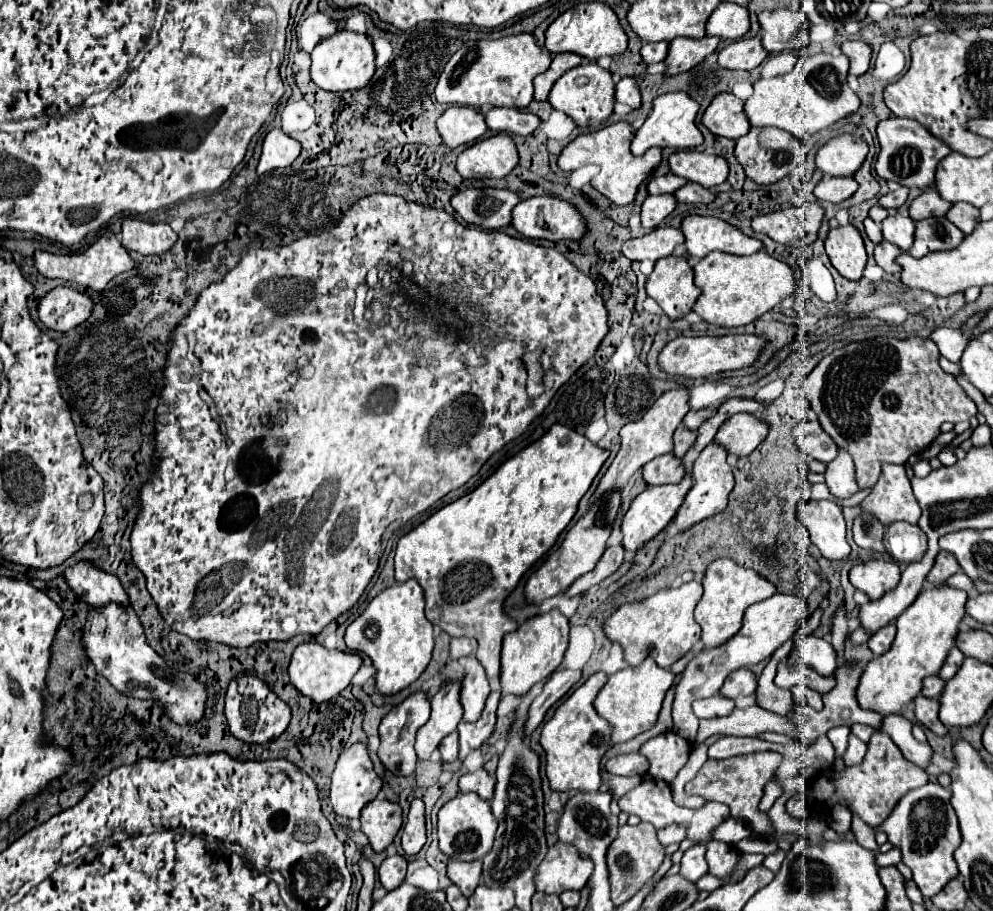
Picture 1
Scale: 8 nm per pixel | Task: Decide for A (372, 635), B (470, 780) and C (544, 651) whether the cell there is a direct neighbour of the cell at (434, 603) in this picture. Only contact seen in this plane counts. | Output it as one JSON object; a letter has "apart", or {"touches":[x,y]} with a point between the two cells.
{"A":{"touches":[423,596]},"B":"apart","C":{"touches":[500,651]}}

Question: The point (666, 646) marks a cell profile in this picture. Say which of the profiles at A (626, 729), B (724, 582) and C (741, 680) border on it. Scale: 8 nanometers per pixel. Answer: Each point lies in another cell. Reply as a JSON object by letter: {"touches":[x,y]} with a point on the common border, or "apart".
{"A":{"touches":[652,660]},"B":{"touches":[693,612]},"C":"apart"}

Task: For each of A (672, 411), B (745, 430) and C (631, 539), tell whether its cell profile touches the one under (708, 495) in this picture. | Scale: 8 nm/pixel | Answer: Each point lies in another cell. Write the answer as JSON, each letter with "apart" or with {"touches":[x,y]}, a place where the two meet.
{"A":"apart","B":{"touches":[722,446]},"C":{"touches":[686,495]}}

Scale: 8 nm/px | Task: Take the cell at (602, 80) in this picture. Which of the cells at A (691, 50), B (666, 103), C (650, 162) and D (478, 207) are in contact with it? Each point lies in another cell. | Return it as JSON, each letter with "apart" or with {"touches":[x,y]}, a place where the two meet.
{"A":"apart","B":"apart","C":{"touches":[593,128]},"D":"apart"}

